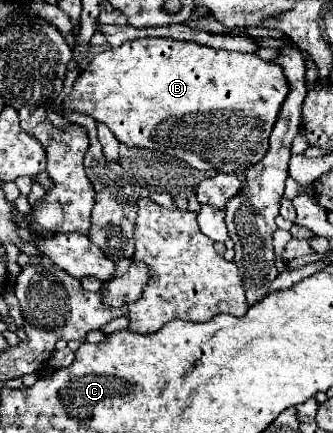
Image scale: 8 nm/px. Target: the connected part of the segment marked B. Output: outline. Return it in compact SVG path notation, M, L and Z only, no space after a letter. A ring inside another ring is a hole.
M143 38L129 40L119 48L97 54L73 88L75 102L65 104L63 110L69 112L75 104L75 110L93 116L97 122L105 122L115 138L123 142L119 152L121 166L129 170L143 188L149 192L167 192L177 198L189 198L195 194L201 180L215 176L217 172L239 174L263 160L273 124L277 122L277 112L287 94L289 82L283 68L275 62L261 60L257 54L215 50L171 38Z

